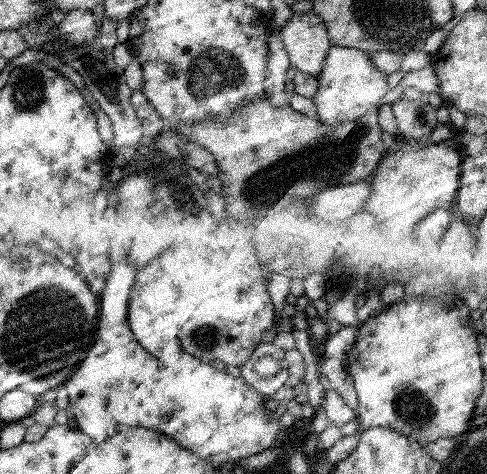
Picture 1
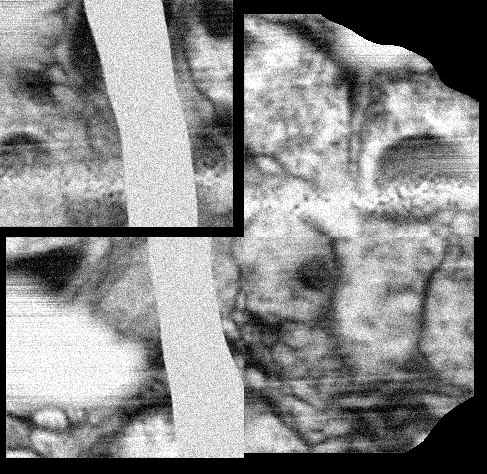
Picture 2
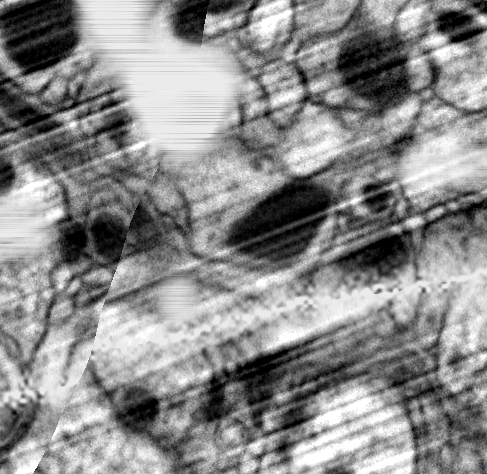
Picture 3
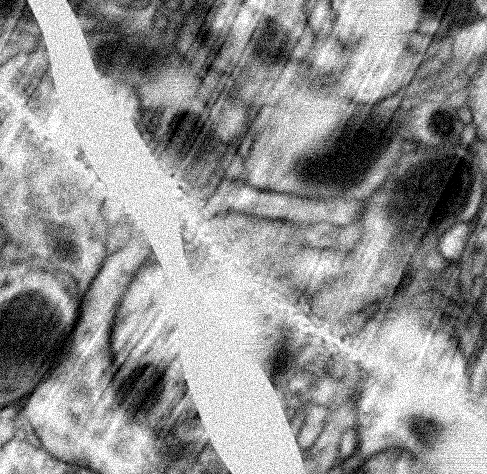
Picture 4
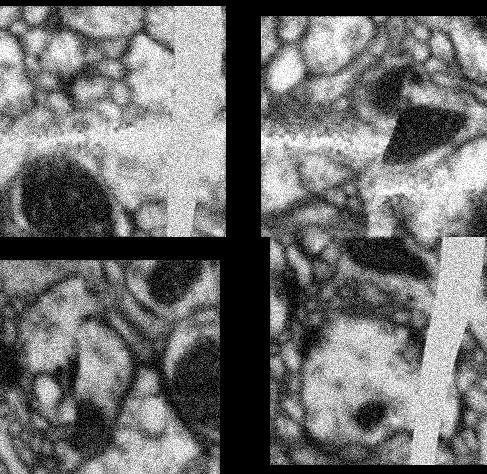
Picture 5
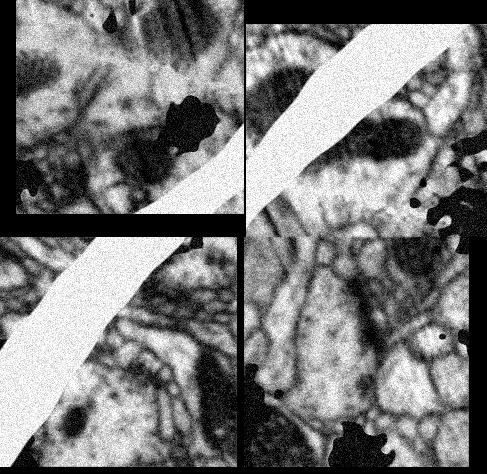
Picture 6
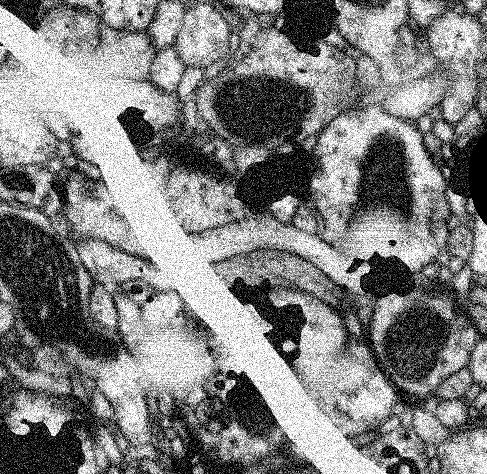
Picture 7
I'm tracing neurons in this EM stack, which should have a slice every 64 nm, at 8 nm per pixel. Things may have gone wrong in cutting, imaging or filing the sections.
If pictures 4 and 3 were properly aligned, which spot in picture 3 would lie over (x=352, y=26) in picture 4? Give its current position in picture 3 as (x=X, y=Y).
(x=279, y=101)

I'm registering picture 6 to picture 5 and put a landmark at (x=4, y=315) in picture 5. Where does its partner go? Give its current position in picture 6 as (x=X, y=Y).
(x=218, y=303)

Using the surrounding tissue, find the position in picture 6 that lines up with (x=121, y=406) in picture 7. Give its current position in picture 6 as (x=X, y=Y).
(x=151, y=343)

